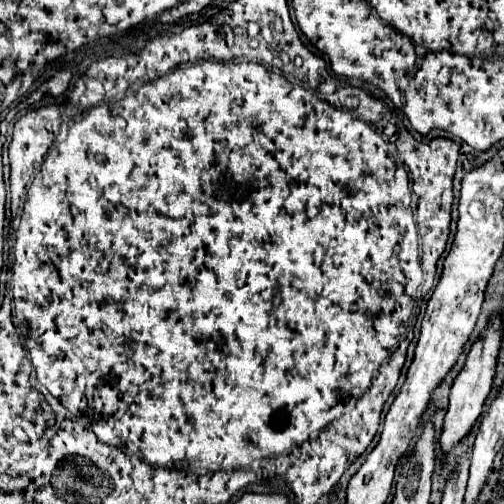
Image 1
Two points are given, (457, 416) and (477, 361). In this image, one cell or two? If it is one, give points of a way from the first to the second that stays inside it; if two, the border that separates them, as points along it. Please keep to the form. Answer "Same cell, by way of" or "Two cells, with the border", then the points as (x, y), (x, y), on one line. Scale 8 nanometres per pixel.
Same cell, by way of (464, 412)

